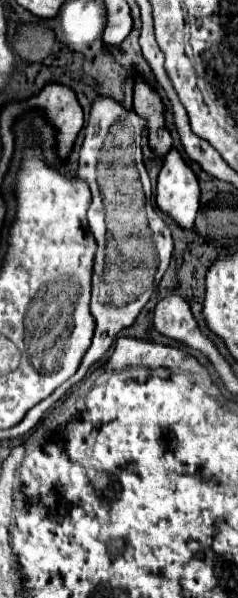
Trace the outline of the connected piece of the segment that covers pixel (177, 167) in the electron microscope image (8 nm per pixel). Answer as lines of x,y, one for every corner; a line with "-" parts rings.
171,149
163,161
155,201
157,207
181,229
195,229
195,215
199,211
199,183
177,149

